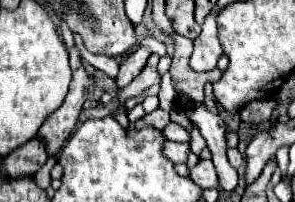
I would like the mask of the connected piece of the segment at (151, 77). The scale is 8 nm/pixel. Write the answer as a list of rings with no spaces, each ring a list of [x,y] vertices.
[[[153,53],[153,55],[149,57],[145,69],[141,71],[141,75],[139,75],[137,79],[133,79],[133,83],[129,83],[127,87],[119,89],[119,99],[121,99],[121,103],[123,103],[127,97],[137,97],[137,95],[141,95],[147,87],[161,83],[161,75],[159,75],[159,71],[157,71],[157,63],[159,63],[159,55]]]

